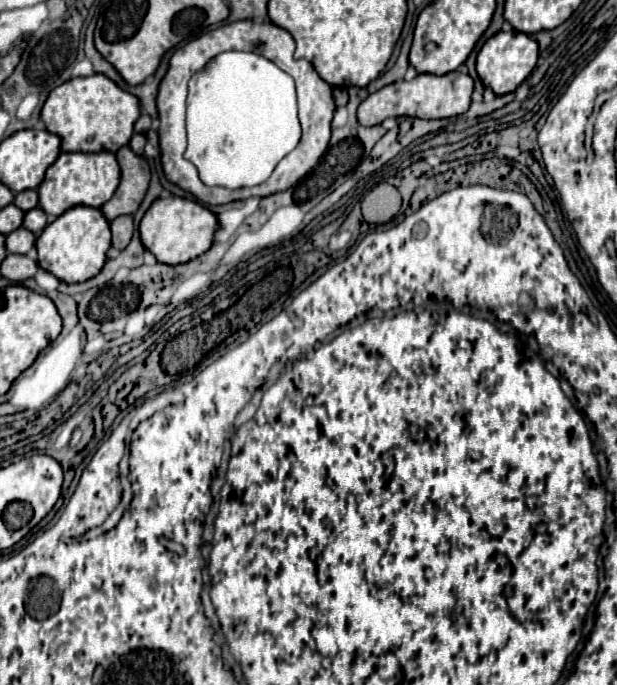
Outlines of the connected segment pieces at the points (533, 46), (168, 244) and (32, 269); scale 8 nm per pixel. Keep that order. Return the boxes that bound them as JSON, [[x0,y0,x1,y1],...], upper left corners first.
[[477,31,539,95],[139,197,217,265],[1,251,39,283]]

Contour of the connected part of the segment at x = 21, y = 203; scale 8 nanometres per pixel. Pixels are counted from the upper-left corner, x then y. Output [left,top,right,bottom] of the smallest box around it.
[13,189,39,211]

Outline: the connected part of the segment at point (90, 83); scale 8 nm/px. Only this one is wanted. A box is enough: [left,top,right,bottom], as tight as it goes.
[41,73,141,151]

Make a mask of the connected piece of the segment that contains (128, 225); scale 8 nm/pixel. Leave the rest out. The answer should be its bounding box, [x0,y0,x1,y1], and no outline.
[111,215,133,249]

